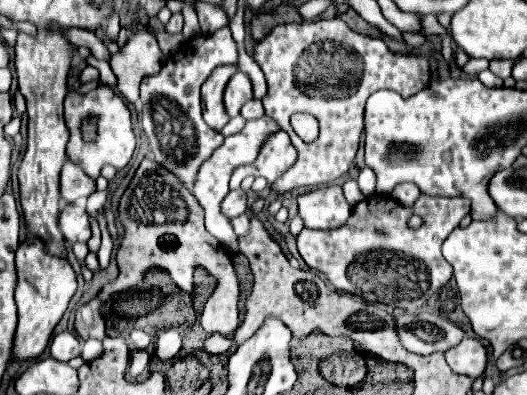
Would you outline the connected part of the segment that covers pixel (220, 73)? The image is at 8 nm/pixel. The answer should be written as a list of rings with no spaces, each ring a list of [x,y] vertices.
[[[237,64],[215,68],[213,74],[205,80],[205,84],[201,88],[203,118],[215,130],[221,130],[229,122],[229,114],[225,112],[225,106],[223,106],[223,90],[225,90],[225,84],[229,82],[229,78],[237,70],[239,70]]]

